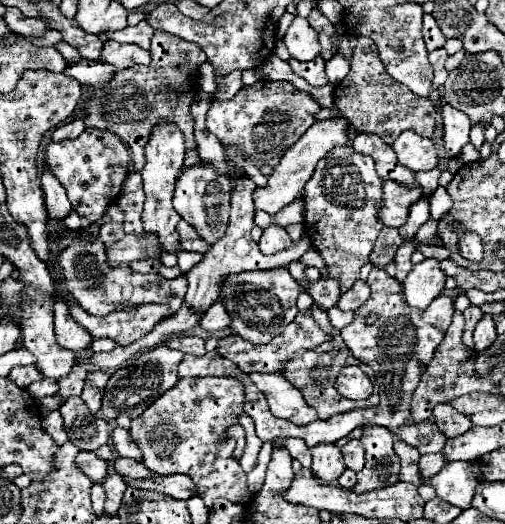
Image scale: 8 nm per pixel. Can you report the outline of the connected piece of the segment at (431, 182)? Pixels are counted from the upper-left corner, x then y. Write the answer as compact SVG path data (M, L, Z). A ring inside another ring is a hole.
M435 167L431 171L419 171L419 173L415 173L415 179L417 179L419 185L423 185L423 193L425 195L431 195L437 189L439 175L441 175L441 169L439 167Z

